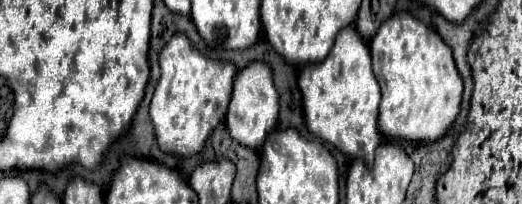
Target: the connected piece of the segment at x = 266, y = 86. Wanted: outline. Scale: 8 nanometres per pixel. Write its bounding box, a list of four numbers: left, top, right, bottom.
[225,62,279,150]

